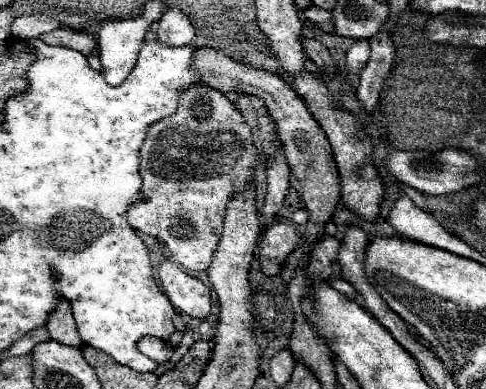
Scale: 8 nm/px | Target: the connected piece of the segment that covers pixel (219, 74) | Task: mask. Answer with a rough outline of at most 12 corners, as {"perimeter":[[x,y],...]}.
{"perimeter":[[199,46],[201,84],[261,98],[309,210],[309,246],[339,198],[331,144],[279,76]]}

